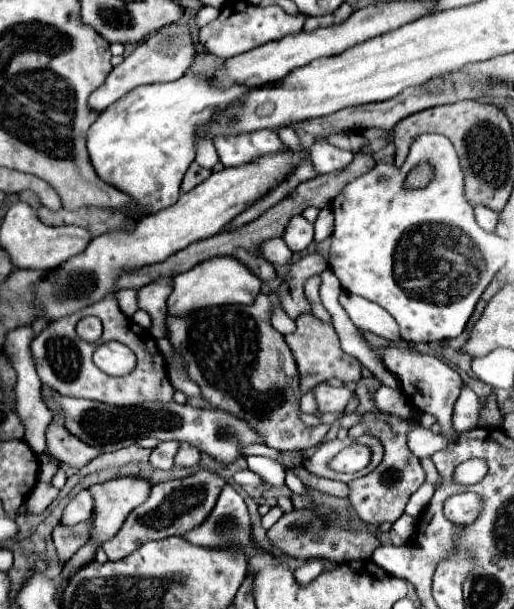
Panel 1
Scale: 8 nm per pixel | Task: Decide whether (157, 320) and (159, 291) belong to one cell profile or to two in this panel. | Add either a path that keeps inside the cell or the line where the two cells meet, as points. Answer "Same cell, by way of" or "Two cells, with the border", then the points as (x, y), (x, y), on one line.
Same cell, by way of (153, 306)

